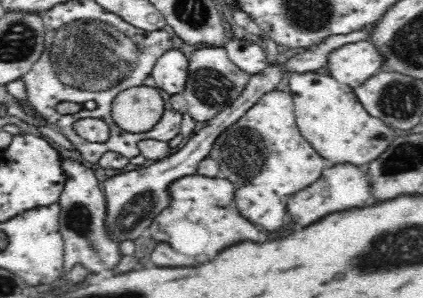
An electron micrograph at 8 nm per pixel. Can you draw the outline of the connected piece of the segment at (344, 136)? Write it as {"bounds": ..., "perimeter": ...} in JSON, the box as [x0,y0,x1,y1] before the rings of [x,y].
{"bounds":[289,71,397,166],"perimeter":[[[313,71],[290,73],[289,86],[293,96],[295,121],[300,134],[312,144],[312,148],[326,160],[334,164],[350,164],[364,166],[378,158],[390,143],[397,137],[394,129],[387,127],[378,118],[370,116],[358,97],[352,92],[353,88],[335,81],[330,75],[316,74]]]}

